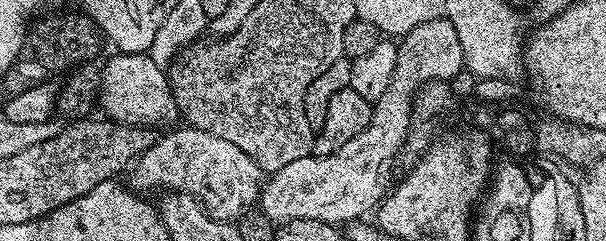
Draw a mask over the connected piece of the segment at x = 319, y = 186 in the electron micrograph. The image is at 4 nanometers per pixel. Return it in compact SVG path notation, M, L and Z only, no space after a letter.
M434 19L425 21L414 27L408 35L402 36L397 43L397 65L393 69L393 81L389 81L389 89L381 93L379 99L374 100L369 117L369 125L357 137L345 141L341 149L332 155L316 155L314 153L301 157L301 161L293 161L285 165L285 169L270 172L259 192L258 210L269 217L272 223L282 225L294 219L312 219L332 225L345 225L350 221L359 221L364 218L366 211L374 212L385 198L387 187L387 170L407 135L410 123L413 123L413 98L419 88L434 79L454 80L458 71L462 72L463 50L461 37L457 37L457 29L450 19Z

